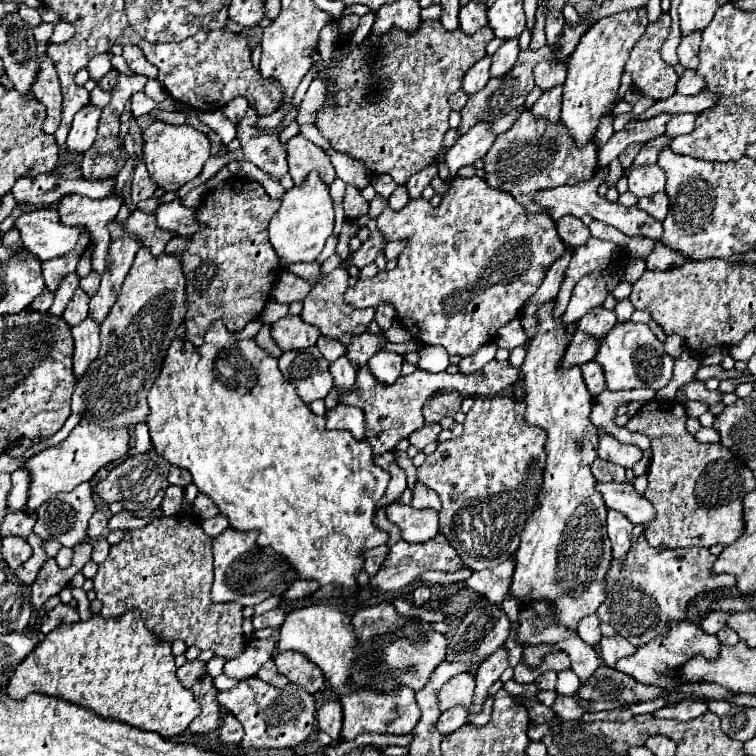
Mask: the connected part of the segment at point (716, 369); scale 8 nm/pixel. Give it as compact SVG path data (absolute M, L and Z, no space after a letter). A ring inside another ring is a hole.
M699 366L697 372L695 372L695 378L697 380L709 380L709 378L719 378L719 380L725 380L725 378L735 378L735 376L741 376L741 374L749 374L747 370L745 372L737 372L737 370L723 370L721 366Z

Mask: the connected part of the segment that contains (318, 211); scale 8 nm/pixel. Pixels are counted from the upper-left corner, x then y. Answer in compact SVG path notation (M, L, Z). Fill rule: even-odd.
M313 172L305 178L301 186L293 186L281 198L281 206L269 224L269 240L283 266L289 266L293 262L313 262L331 236L333 224L335 210L329 186L321 180L321 176L317 176L317 172Z

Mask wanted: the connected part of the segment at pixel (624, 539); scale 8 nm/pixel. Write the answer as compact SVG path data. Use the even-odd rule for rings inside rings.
M607 510L607 534L613 544L613 556L623 558L631 546L631 530L633 524L625 518L625 514L617 510Z

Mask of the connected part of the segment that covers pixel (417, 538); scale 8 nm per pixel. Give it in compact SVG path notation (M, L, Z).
M395 502L395 504L389 504L385 512L387 512L387 518L399 526L405 542L425 542L439 532L435 510L415 510L413 506Z

